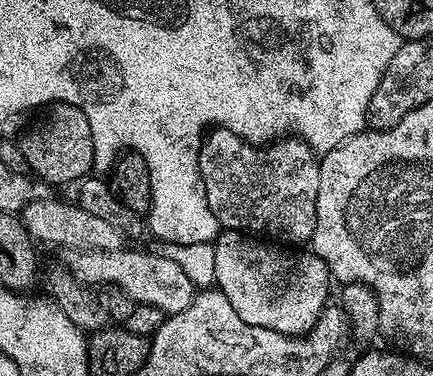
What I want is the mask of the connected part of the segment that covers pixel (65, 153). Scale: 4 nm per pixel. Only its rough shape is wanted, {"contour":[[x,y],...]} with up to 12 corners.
{"contour":[[54,102],[19,139],[53,187],[93,173],[90,120]]}

